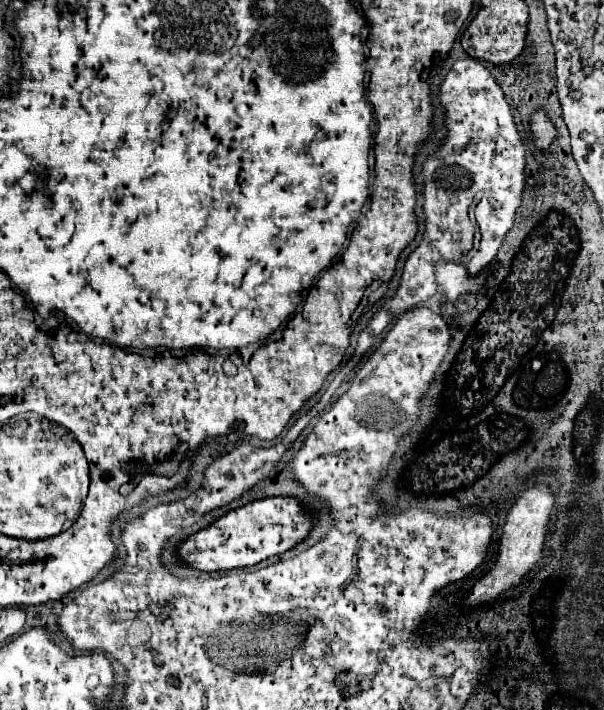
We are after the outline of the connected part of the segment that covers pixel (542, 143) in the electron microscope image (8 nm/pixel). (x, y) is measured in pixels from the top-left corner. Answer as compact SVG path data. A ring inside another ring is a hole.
M535 111L531 115L531 123L529 129L533 133L533 143L537 149L547 151L547 147L553 143L555 139L555 127L551 127L551 123L547 123L547 115L543 115L543 111Z

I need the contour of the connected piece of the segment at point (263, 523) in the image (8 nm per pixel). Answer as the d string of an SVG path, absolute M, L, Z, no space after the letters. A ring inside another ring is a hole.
M269 497L231 509L209 527L189 535L177 545L177 561L197 571L223 571L235 567L255 565L267 557L279 555L305 539L311 527L311 517L291 497Z

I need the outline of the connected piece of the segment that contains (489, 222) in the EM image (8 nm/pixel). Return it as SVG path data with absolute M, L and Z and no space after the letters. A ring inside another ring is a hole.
M475 59L455 61L453 67L449 69L445 81L439 85L439 103L445 109L447 137L443 139L441 147L437 151L433 151L429 155L429 159L425 159L425 163L421 165L421 175L425 177L425 183L423 183L425 233L423 233L419 247L413 253L409 253L409 257L405 261L399 289L395 291L395 295L391 299L387 299L383 303L383 307L373 315L373 319L367 323L367 327L359 333L357 349L354 354L355 359L359 359L365 351L369 351L373 347L375 337L389 325L389 321L393 317L403 313L407 307L427 301L437 291L433 269L439 259L461 263L461 259L465 255L467 263L461 263L461 265L465 265L471 275L477 275L479 269L483 269L487 263L491 263L491 259L497 255L497 251L501 247L505 233L513 227L513 217L515 217L515 211L521 203L521 191L525 187L525 177L523 177L525 147L523 147L517 127L513 123L509 103L505 101L499 85L495 83L495 79L487 71L487 67ZM473 199L475 199L475 211L471 211L471 219L469 219L469 205L473 203Z

